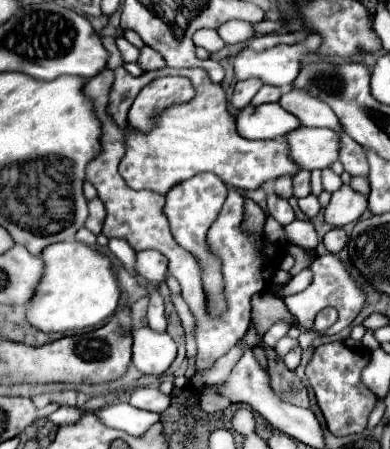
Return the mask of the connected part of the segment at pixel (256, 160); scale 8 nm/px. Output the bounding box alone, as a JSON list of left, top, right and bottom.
[107,66,299,194]

